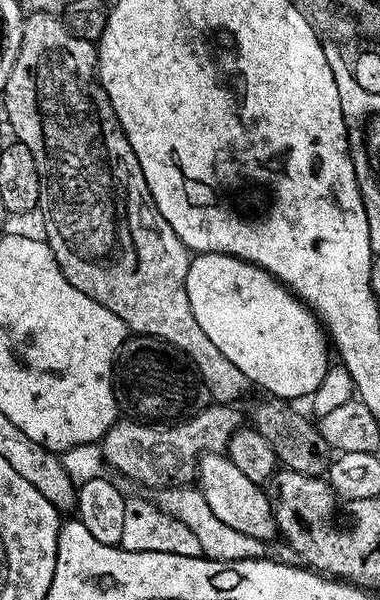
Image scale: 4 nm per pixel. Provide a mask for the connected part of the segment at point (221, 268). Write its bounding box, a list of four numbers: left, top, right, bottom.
[187,254,331,400]

